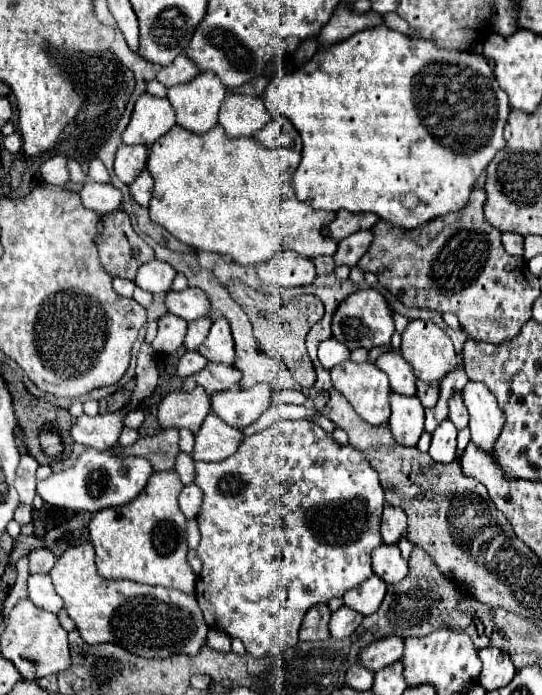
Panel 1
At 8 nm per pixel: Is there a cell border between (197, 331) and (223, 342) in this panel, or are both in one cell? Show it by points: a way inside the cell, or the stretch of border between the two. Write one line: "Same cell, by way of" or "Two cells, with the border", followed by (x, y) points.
Two cells, with the border (199, 351), (199, 349), (201, 349), (202, 347), (202, 344), (205, 343), (208, 334), (210, 333), (210, 328), (213, 324), (213, 319)

